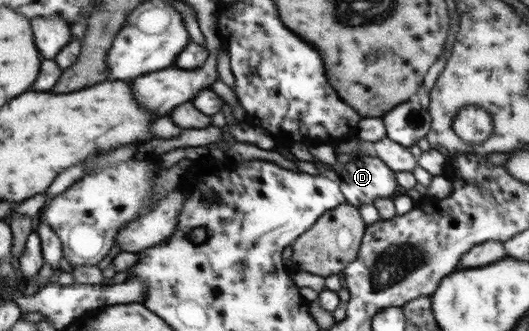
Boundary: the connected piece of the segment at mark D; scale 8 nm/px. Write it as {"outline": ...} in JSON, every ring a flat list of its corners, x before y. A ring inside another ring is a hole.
{"outline":[[359,154,339,167,339,187,347,205,359,208,380,198,391,198,397,184,393,171,377,157]]}

